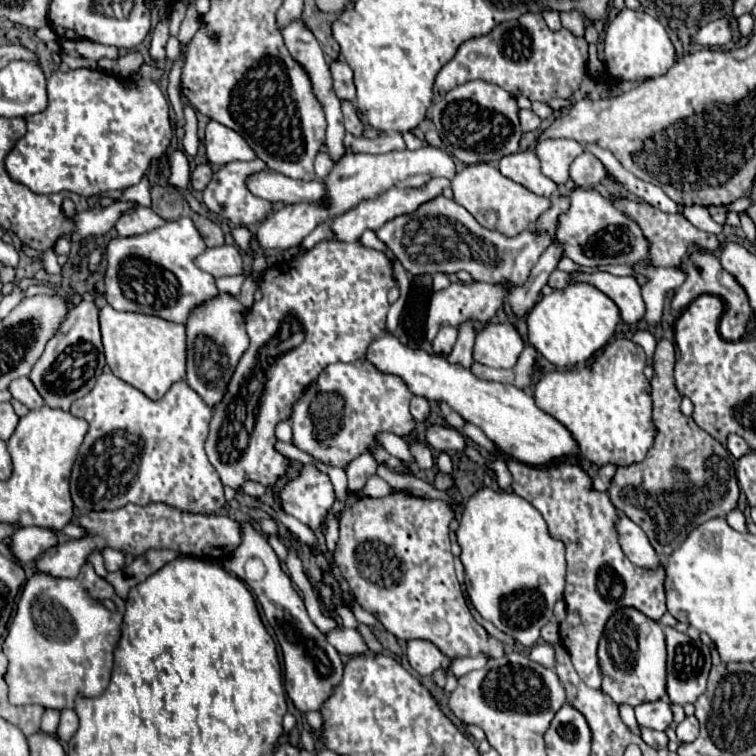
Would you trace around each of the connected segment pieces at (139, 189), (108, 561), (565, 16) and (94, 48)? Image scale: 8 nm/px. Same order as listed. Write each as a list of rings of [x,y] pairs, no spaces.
[[[145,175],[137,185],[129,187],[127,191],[123,191],[123,197],[121,197],[121,199],[123,199],[123,201],[125,201],[125,199],[133,199],[133,201],[137,201],[139,205],[149,207],[149,205],[151,205],[151,197],[149,197],[149,177]]]
[[[111,547],[103,549],[103,559],[105,559],[105,567],[109,571],[119,571],[125,565],[125,553],[111,549]]]
[[[577,11],[571,13],[561,13],[561,23],[565,29],[569,29],[571,33],[575,33],[575,37],[581,37],[585,33],[585,23],[583,17]]]
[[[79,39],[77,41],[77,53],[85,59],[93,59],[93,61],[99,61],[103,57],[107,59],[117,59],[119,57],[119,51],[115,47],[107,47],[107,45],[101,45],[101,43],[93,43],[93,41],[87,41],[87,39]]]

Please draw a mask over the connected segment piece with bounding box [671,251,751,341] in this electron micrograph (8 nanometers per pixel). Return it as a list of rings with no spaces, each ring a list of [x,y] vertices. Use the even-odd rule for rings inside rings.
[[[695,251],[693,255],[685,257],[683,269],[687,271],[687,279],[675,291],[675,297],[671,301],[673,309],[685,309],[685,301],[691,303],[691,299],[695,299],[697,293],[717,293],[725,303],[725,311],[723,311],[721,323],[719,323],[721,337],[727,339],[727,341],[739,341],[741,335],[745,333],[745,327],[747,327],[749,319],[751,319],[751,307],[749,307],[749,301],[747,301],[747,295],[745,295],[743,287],[719,265],[719,259],[713,253],[707,253],[707,251]],[[689,295],[693,295],[693,297],[687,299]]]

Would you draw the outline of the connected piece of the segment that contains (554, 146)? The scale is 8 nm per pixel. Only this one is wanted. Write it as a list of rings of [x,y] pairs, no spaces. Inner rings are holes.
[[[545,139],[537,143],[537,157],[545,177],[563,185],[569,181],[569,165],[583,151],[583,145],[571,139]]]

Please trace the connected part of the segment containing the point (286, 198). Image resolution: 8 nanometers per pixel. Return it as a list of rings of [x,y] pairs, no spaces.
[[[271,169],[247,177],[247,189],[271,203],[315,203],[321,201],[325,187],[321,181],[295,181]]]

